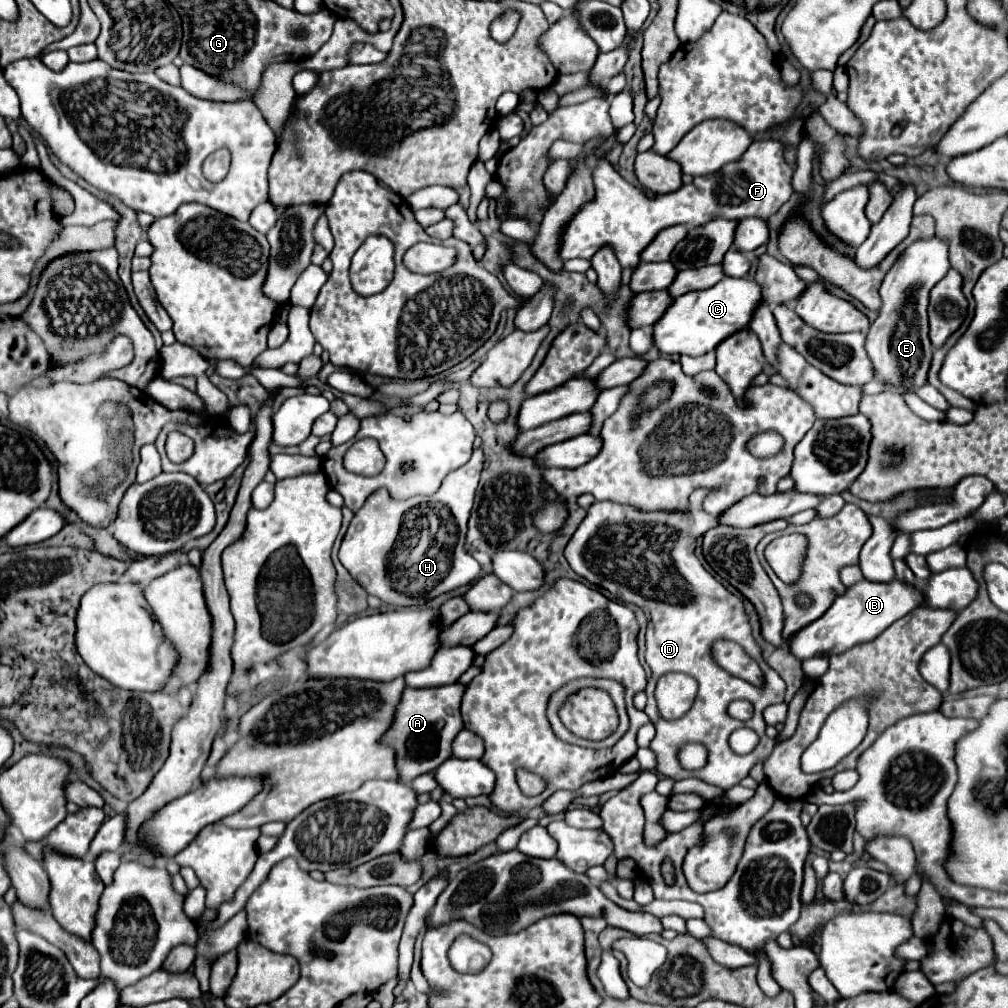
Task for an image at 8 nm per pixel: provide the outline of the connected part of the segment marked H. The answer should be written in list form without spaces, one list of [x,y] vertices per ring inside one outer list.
[[[481,448],[473,452],[471,460],[461,468],[453,470],[441,484],[441,488],[431,496],[413,496],[407,500],[395,500],[385,488],[375,490],[367,502],[355,512],[347,534],[339,548],[339,560],[349,570],[349,574],[363,586],[367,594],[377,596],[381,602],[409,608],[409,606],[423,606],[425,602],[455,590],[459,586],[467,586],[479,578],[481,566],[473,560],[463,544],[467,532],[467,520],[473,506],[475,488],[479,482],[479,474],[483,470],[483,452]]]

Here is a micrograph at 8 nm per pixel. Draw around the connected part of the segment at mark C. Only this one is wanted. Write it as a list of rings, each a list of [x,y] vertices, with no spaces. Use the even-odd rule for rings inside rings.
[[[723,278],[707,290],[687,292],[673,300],[667,312],[651,326],[653,344],[663,354],[703,356],[713,350],[721,340],[745,328],[751,320],[753,308],[761,302],[761,288],[745,278]]]

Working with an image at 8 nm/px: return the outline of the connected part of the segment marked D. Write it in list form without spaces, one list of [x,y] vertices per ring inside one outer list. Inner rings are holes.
[[[691,500],[693,510],[687,514],[643,514],[635,512],[635,508],[623,508],[621,504],[595,502],[565,546],[565,558],[581,578],[605,588],[623,602],[639,606],[647,616],[651,616],[647,632],[647,664],[651,666],[651,678],[647,680],[647,712],[657,730],[655,740],[651,740],[649,744],[657,758],[657,772],[673,780],[699,778],[727,790],[739,784],[755,764],[765,762],[771,756],[775,742],[765,736],[761,714],[769,704],[783,702],[785,682],[761,658],[761,650],[751,636],[751,626],[741,600],[725,590],[695,556],[695,540],[703,532],[707,532],[707,528],[718,525],[716,517],[703,511],[702,503]],[[717,638],[735,640],[737,644],[741,644],[743,650],[763,670],[765,684],[753,686],[721,670],[709,656],[711,642]],[[667,672],[689,674],[699,684],[691,710],[679,720],[657,718],[653,690],[657,678]],[[733,700],[749,700],[755,710],[753,718],[747,722],[733,720],[727,714],[727,706]],[[737,728],[751,728],[753,732],[757,732],[759,744],[751,754],[739,756],[729,748],[729,734]],[[689,742],[703,744],[709,752],[707,764],[699,770],[685,770],[679,764],[677,752]]]

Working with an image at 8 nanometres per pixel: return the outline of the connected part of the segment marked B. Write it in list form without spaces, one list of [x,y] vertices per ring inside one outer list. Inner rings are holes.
[[[863,580],[847,588],[843,596],[837,596],[837,600],[829,606],[829,610],[823,616],[819,616],[799,632],[795,632],[789,640],[789,650],[799,660],[807,660],[819,654],[823,656],[835,648],[839,648],[839,654],[847,652],[857,644],[877,638],[887,626],[891,626],[895,620],[911,612],[921,600],[923,596],[919,590],[907,588],[907,584],[899,584],[897,580],[889,584]]]

